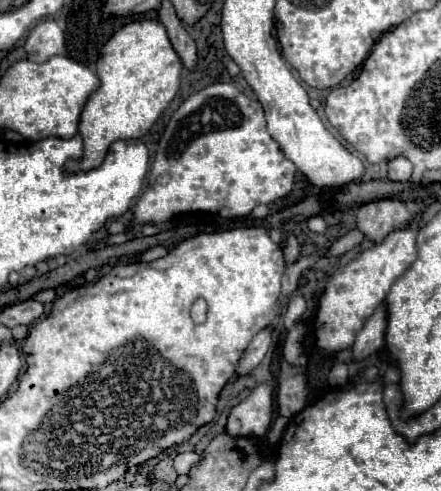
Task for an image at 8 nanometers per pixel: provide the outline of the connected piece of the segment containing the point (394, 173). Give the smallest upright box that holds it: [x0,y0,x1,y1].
[389,157,413,181]

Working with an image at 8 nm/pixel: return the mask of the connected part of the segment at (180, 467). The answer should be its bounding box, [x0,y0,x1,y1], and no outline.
[175,453,199,475]

